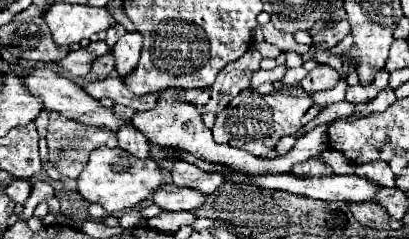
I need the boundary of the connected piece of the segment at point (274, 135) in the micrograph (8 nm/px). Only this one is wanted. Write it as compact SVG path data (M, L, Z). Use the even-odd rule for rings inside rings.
M298 88L292 92L272 92L266 96L260 94L250 94L250 92L242 92L240 96L234 98L234 102L216 118L214 124L214 142L216 144L228 144L240 150L246 150L252 156L264 158L270 150L276 148L276 142L282 136L292 136L300 130L300 118L304 116L304 112L312 106L314 102L310 100L310 96Z

